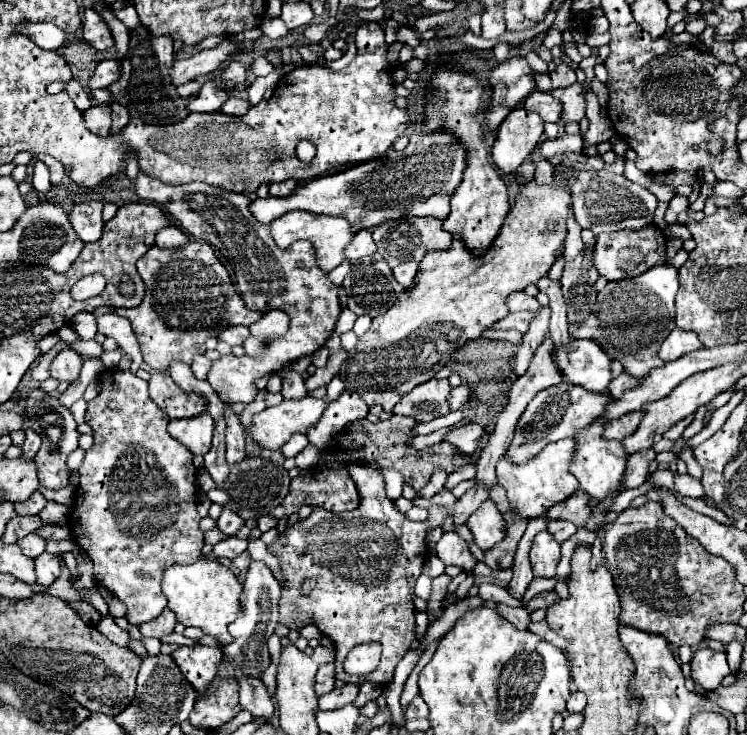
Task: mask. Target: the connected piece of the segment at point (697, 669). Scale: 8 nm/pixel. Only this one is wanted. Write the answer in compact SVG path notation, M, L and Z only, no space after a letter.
M707 647L695 651L691 659L691 677L695 685L703 687L705 691L713 691L721 685L721 681L727 675L731 675L731 669L727 665L727 655L723 651L711 651Z

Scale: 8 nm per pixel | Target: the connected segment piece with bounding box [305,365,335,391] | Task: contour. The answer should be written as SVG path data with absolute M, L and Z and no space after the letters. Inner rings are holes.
M325 365L323 369L317 369L315 375L307 377L305 380L307 391L313 391L317 387L325 387L333 379L333 375L335 375L335 369L331 369L331 365Z

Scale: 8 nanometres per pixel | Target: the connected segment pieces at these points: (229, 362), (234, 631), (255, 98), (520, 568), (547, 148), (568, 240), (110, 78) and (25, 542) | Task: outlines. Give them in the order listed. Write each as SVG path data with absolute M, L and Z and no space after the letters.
M141 171L135 179L135 191L143 201L159 203L185 233L209 243L229 261L247 309L263 313L281 309L289 313L289 331L283 337L265 343L261 355L225 355L217 361L217 369L209 371L207 381L217 391L221 401L251 403L253 395L257 393L253 385L255 379L279 373L287 365L295 363L295 359L313 355L325 345L341 313L341 301L337 295L339 287L335 287L327 279L327 275L315 265L315 255L309 241L297 241L285 251L279 249L273 243L269 225L261 225L251 215L251 199L243 193L231 193L225 189L209 187L205 183L169 185Z
M251 561L245 581L243 581L243 593L241 593L243 615L241 615L241 619L237 619L229 625L229 633L235 637L235 641L231 645L223 647L225 663L223 663L223 669L219 671L219 675L227 675L227 673L233 675L235 673L235 669L227 657L235 659L235 665L239 665L243 669L243 673L247 673L251 677L259 677L259 671L267 669L267 665L269 665L267 639L273 635L275 625L279 621L279 609L277 609L279 597L281 597L281 587L275 581L271 569L261 561Z
M281 59L277 65L273 65L273 71L271 71L267 77L257 77L257 79L249 85L249 89L247 89L247 99L249 99L251 105L257 105L257 103L263 99L263 95L265 95L267 89L275 89L277 81L279 81L281 75L283 75L281 69L283 69L283 59Z
M545 515L537 517L537 519L531 519L529 521L529 527L519 543L519 549L517 549L517 555L515 555L515 563L513 563L513 579L509 583L509 593L515 597L515 599L521 599L523 593L527 591L529 583L533 581L533 573L531 573L531 563L529 563L529 547L531 547L531 541L535 537L535 533L539 529L545 529L547 521L545 521Z
M561 135L553 141L547 141L543 143L541 147L541 153L543 157L549 157L549 155L555 155L555 153L565 153L565 151L573 151L573 153L581 153L583 151L583 139L579 135Z
M569 209L567 217L567 237L565 237L565 261L571 261L581 253L583 241L581 241L581 225L577 225L573 217L573 209Z
M101 61L95 69L95 73L89 77L87 87L89 89L103 89L103 87L109 87L111 83L115 83L119 77L121 77L121 71L119 71L117 61Z
M29 533L29 535L27 535L25 539L21 539L17 545L19 545L21 551L23 551L27 557L31 557L31 559L37 559L37 557L45 551L45 541L43 541L39 535L35 535L35 533Z

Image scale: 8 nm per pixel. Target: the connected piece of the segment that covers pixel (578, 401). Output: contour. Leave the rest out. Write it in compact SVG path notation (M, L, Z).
M559 383L545 391L539 391L533 397L533 401L527 405L525 413L521 415L521 419L517 423L513 443L507 451L509 461L525 463L525 461L533 459L547 443L553 443L553 441L565 439L565 437L573 437L579 429L591 425L597 417L601 417L601 413L605 413L605 405L609 405L609 401L613 401L613 397L609 393L589 393L587 389L581 389L571 383Z

